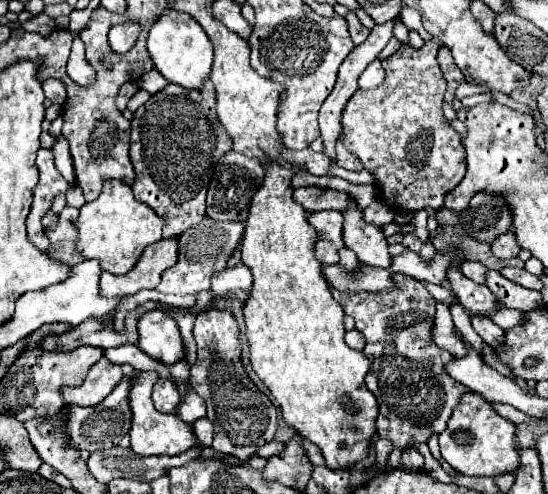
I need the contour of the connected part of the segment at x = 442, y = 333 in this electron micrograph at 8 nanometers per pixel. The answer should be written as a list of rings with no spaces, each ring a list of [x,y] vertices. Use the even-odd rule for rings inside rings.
[[[437,302],[437,312],[435,312],[435,326],[431,330],[431,336],[435,338],[433,342],[439,346],[439,348],[445,348],[447,352],[453,352],[455,358],[463,358],[463,354],[467,352],[465,350],[465,344],[457,338],[455,334],[455,324],[451,320],[451,312],[445,304]]]

